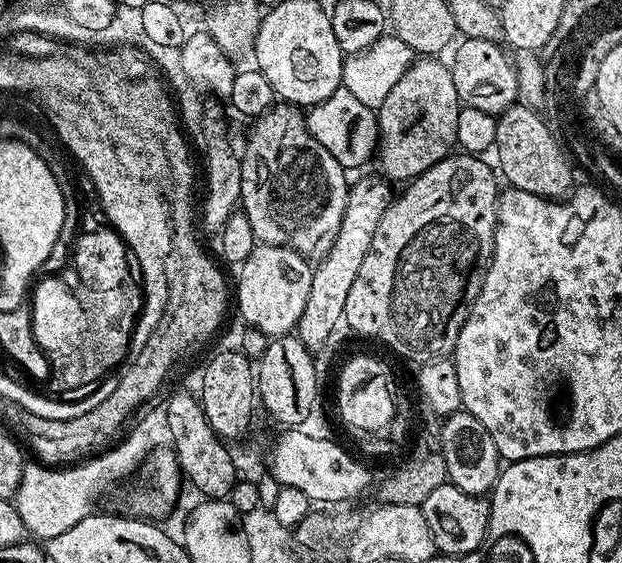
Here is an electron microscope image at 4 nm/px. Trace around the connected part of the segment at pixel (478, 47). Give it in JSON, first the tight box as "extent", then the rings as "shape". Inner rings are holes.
{"extent":[448,38,519,113],"shape":[[[466,38],[461,42],[453,49],[454,61],[448,64],[459,101],[467,108],[502,113],[519,99],[518,69],[515,61],[510,61],[511,53],[497,40]]]}

